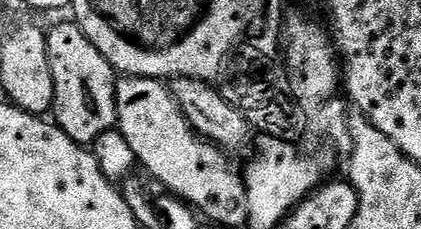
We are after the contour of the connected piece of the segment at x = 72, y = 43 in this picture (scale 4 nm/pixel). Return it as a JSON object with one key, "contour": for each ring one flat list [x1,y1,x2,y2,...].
{"contour":[[60,24,53,32,49,31,47,37,50,70,54,74,52,112,55,123,74,142,91,146,102,134,117,127,117,73,112,63,86,38,79,24]]}

